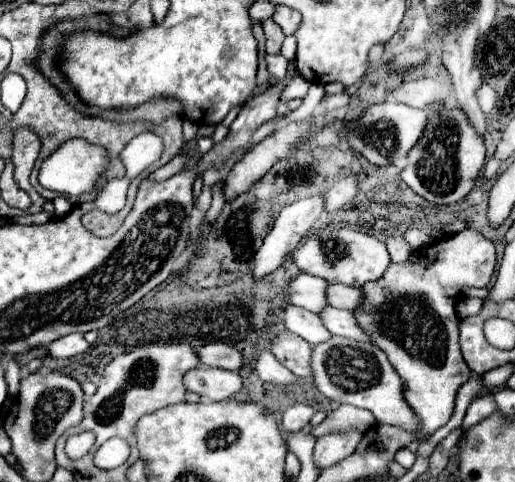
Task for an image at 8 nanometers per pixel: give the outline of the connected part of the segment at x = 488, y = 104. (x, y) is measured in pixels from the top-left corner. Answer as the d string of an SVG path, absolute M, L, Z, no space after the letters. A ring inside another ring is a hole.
M483 84L477 96L479 96L479 104L481 104L483 112L485 112L485 114L489 114L489 112L495 108L495 100L497 100L495 90L493 90L489 84Z

